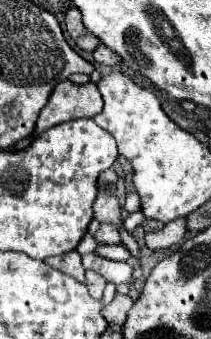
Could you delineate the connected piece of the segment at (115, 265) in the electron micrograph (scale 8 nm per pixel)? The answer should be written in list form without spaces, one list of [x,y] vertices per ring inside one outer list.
[[[86,254],[82,256],[82,264],[86,270],[94,270],[94,272],[100,272],[108,282],[112,284],[128,284],[132,286],[134,284],[134,270],[128,262],[112,262],[112,260],[106,260],[106,258],[100,258],[96,254]]]

